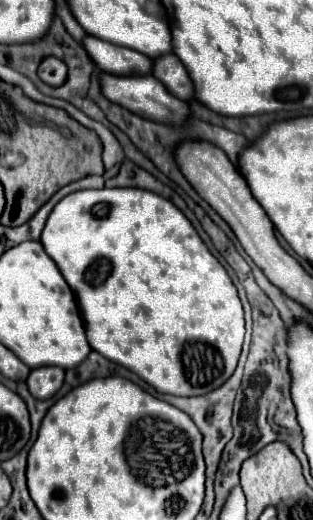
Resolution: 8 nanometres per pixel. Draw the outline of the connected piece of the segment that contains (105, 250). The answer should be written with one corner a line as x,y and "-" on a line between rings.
90,189
90,191
76,191
72,195
66,195
50,213
46,227
42,231
42,245
44,251
54,259
58,269
62,271
64,279
68,281
70,289
76,293
84,325
86,325
86,337
94,351
104,355
106,359
130,369
136,373
142,381
152,385
158,393
170,393
170,395
206,395
220,387
228,377
234,373
244,341
244,311
242,303
238,299
236,287
232,279
228,277
226,269
220,265
220,261
208,251
204,241
198,237
192,223
184,217
184,213
174,207
168,199
146,191
146,189

